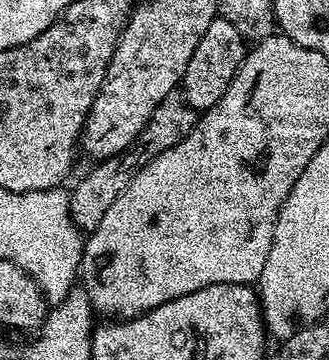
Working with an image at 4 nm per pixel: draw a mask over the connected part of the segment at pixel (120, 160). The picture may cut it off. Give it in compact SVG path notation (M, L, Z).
M175 89L158 105L154 114L150 116L149 123L122 154L112 155L99 165L93 166L96 168L76 188L71 188L68 200L72 220L76 222L76 226L80 228L81 232L91 233L98 225L98 221L102 221L102 217L106 217L106 209L110 209L110 205L114 205L114 201L126 189L126 185L130 185L130 181L134 181L138 172L147 163L154 161L154 157L158 157L158 153L166 153L166 149L178 145L178 141L186 138L196 128L197 118L196 108L191 107L185 101L183 94Z

